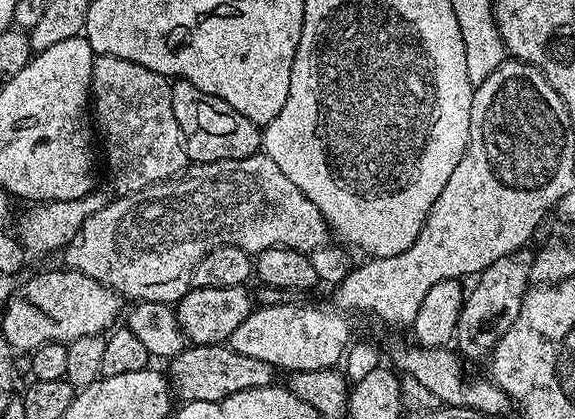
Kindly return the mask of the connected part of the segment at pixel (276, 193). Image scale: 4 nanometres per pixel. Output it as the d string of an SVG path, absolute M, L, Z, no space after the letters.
M258 151L247 159L227 159L226 161L203 163L202 165L193 163L186 168L184 173L171 177L167 181L161 181L157 185L147 187L138 193L126 193L110 200L101 210L96 211L83 223L76 237L63 249L63 256L65 255L64 264L68 268L95 279L109 289L114 289L116 293L121 294L122 298L133 297L134 302L154 301L172 306L181 297L187 295L192 286L193 272L199 259L203 259L203 255L207 255L219 247L237 245L244 253L250 255L256 255L268 249L294 249L308 255L321 245L326 244L330 237L330 227L325 221L325 216L315 207L315 203L311 203L311 199L307 199L307 195L303 195L303 191L299 191L299 187L295 187L295 183L291 183L291 179L287 179L287 175L283 175L283 171L279 171L279 167L270 157L265 156L264 152Z

